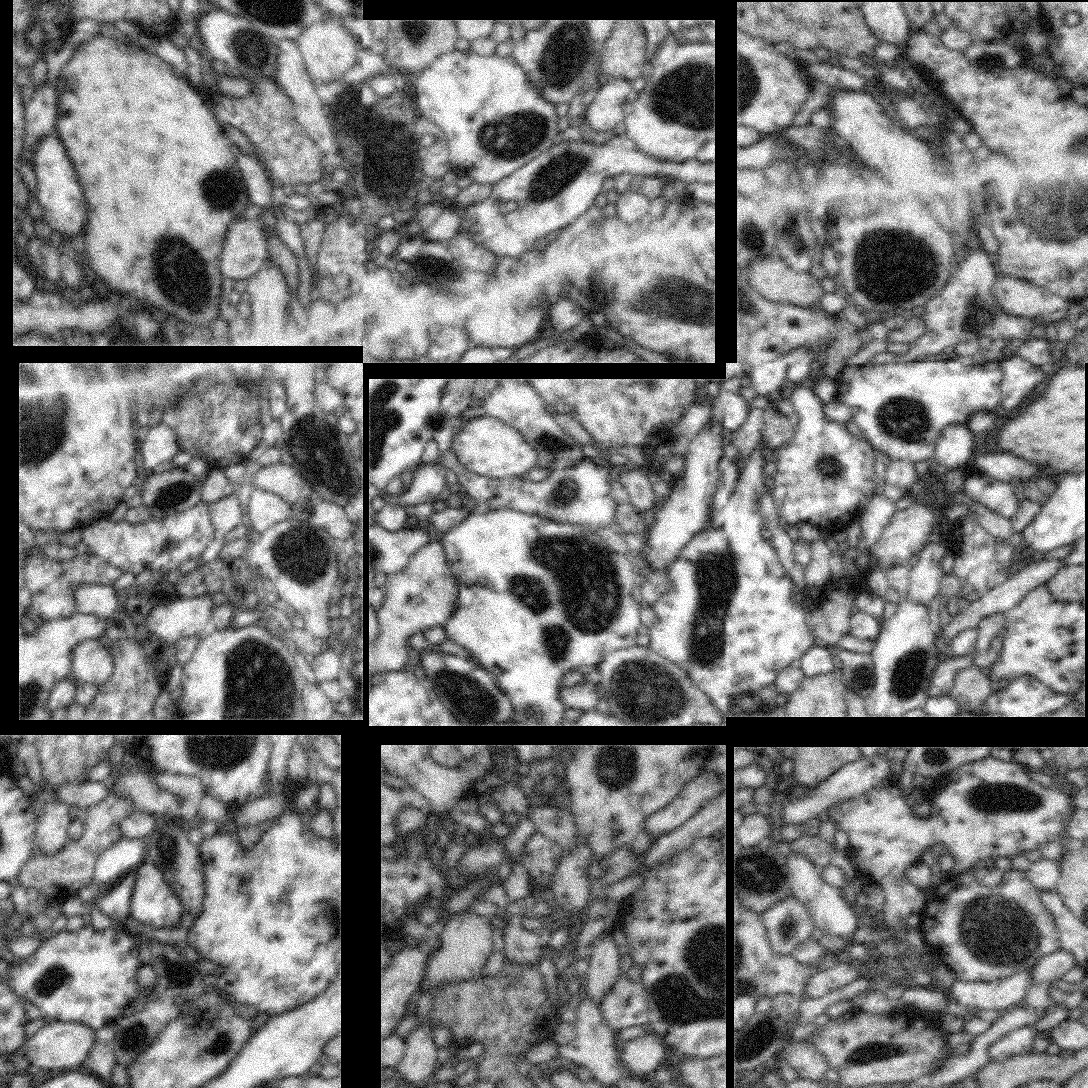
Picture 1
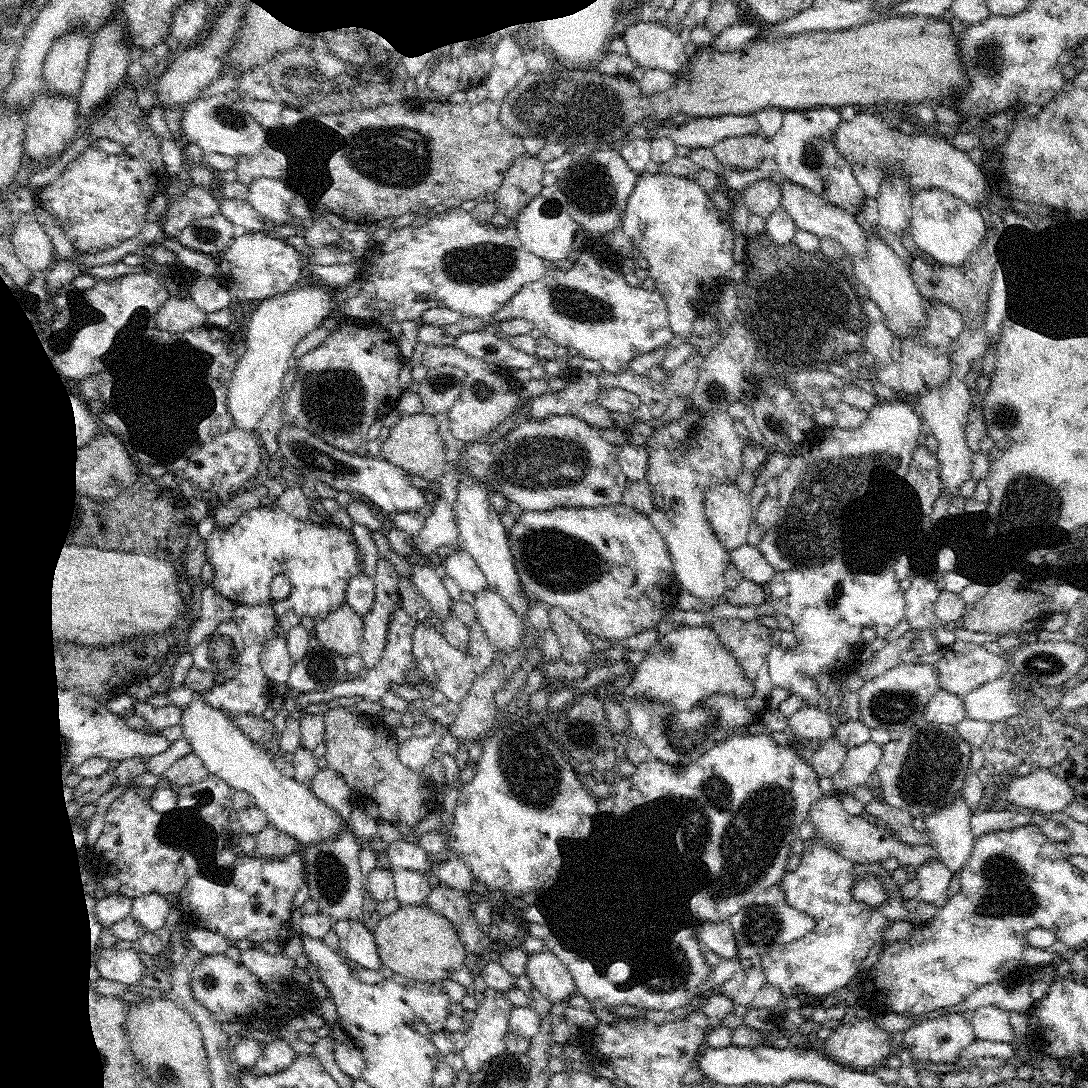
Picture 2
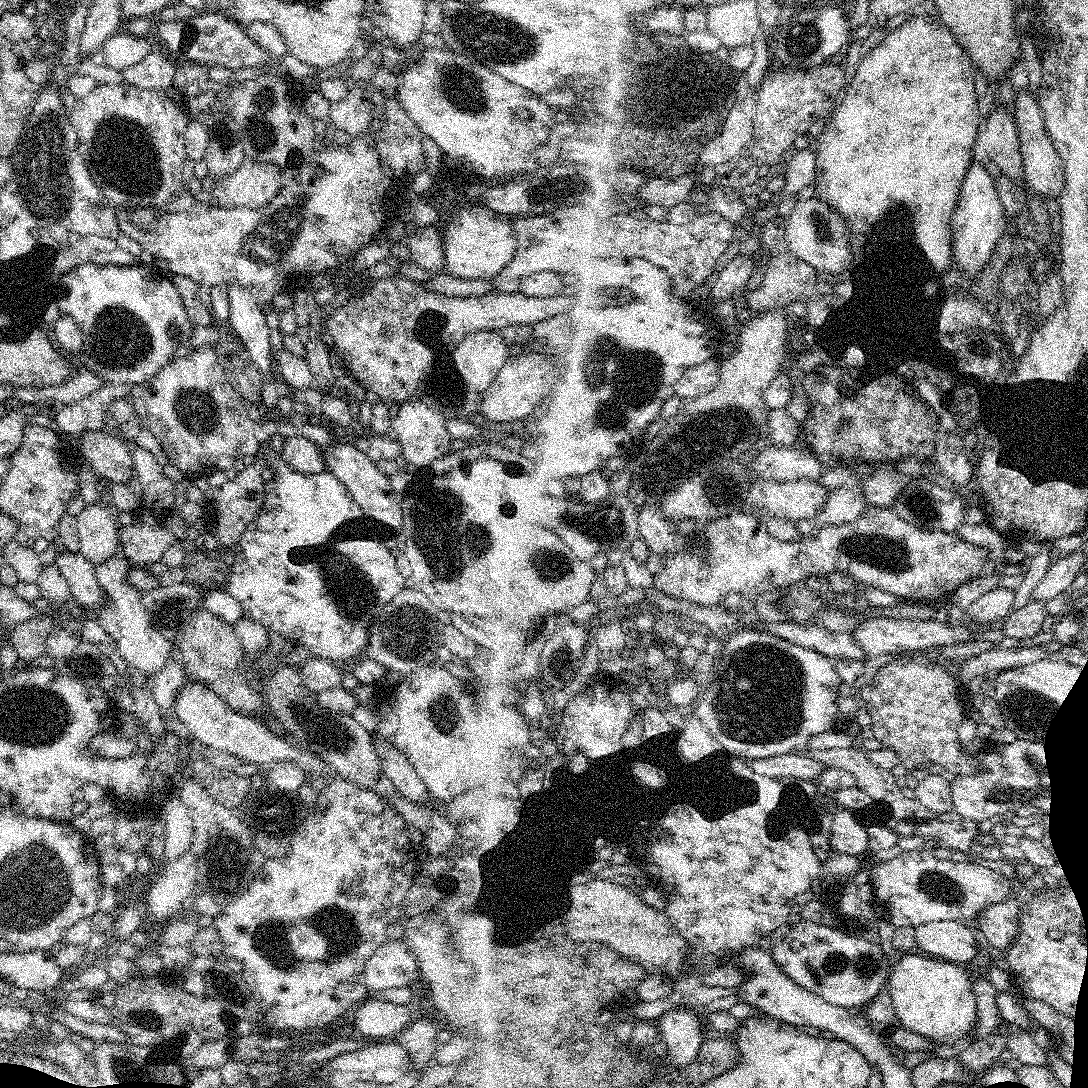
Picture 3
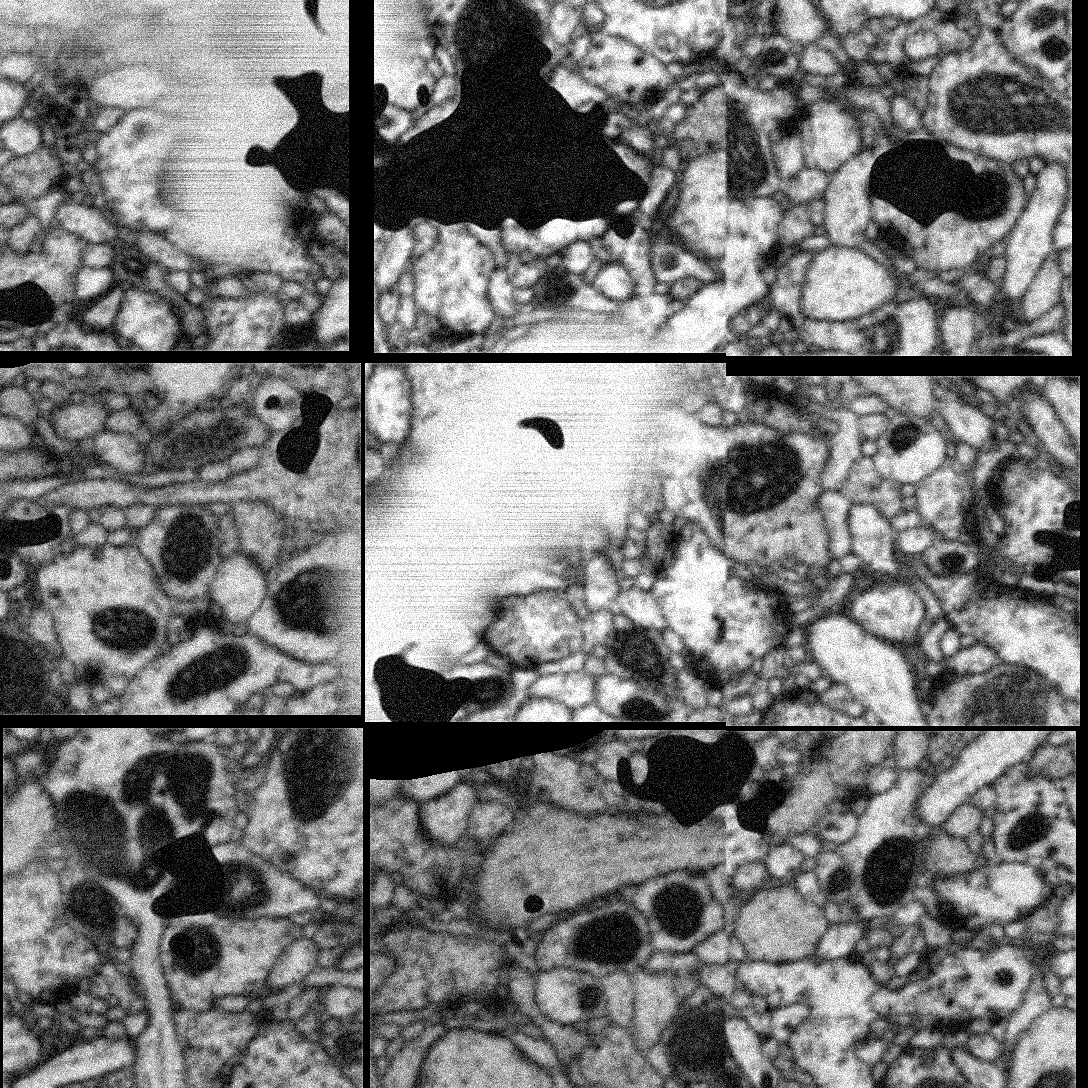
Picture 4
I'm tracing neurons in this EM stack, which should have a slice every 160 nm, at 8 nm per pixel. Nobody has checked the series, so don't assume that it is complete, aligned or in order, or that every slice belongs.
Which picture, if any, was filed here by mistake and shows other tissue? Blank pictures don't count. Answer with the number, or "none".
none

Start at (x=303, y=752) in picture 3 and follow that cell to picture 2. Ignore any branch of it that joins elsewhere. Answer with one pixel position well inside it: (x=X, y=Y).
(x=359, y=944)

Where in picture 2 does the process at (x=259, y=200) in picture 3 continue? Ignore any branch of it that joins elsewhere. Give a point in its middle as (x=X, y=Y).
(x=414, y=448)

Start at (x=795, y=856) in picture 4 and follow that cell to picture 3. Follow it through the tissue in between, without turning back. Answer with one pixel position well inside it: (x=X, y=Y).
(x=215, y=600)

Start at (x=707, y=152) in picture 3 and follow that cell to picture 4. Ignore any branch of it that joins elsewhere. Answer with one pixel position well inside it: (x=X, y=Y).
(x=620, y=990)

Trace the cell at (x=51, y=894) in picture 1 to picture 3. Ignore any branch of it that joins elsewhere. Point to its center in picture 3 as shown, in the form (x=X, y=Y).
(x=875, y=783)

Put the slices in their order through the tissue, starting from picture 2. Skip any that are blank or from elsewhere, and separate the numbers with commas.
2, 4, 1, 3

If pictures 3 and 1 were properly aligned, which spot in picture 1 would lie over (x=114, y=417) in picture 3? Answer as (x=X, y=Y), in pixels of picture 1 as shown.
(x=906, y=489)

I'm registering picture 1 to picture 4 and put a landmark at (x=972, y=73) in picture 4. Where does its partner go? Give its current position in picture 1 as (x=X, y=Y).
(x=642, y=271)

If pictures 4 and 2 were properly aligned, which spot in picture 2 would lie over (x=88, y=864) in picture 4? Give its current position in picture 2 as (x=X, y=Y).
(x=766, y=872)

